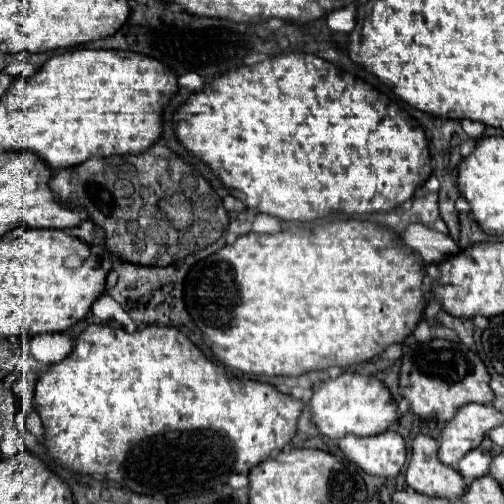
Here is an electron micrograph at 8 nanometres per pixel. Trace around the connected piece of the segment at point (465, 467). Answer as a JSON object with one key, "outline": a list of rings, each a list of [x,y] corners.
{"outline":[[[481,448],[469,450],[469,452],[459,460],[457,472],[459,472],[465,480],[475,480],[475,478],[487,474],[489,460],[491,460],[491,454],[489,454],[489,452],[481,450]]]}

